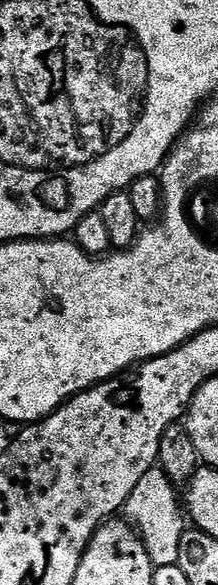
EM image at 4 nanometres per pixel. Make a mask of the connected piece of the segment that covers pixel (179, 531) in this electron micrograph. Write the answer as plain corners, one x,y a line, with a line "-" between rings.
155,466
147,473
143,473
139,485
135,485
131,497
125,502
123,511
128,522
141,536
154,568
177,565
179,541
183,541
183,533
187,530
187,515
183,510
182,500
179,498
178,488
160,466

